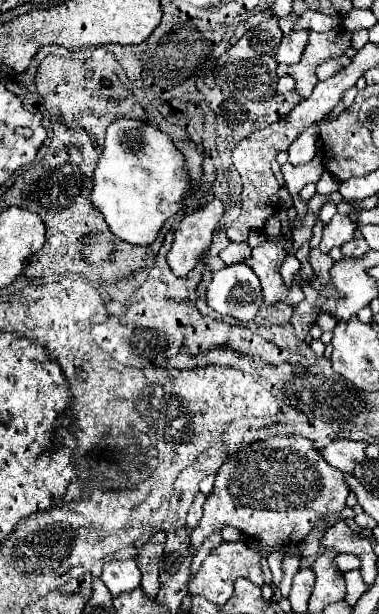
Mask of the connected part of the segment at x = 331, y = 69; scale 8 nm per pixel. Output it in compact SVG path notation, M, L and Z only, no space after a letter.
M334 58L334 60L328 60L328 62L320 64L320 66L318 66L318 70L316 70L316 74L318 74L318 78L320 78L320 80L326 80L326 78L330 78L330 76L338 74L340 70L342 70L342 64Z

